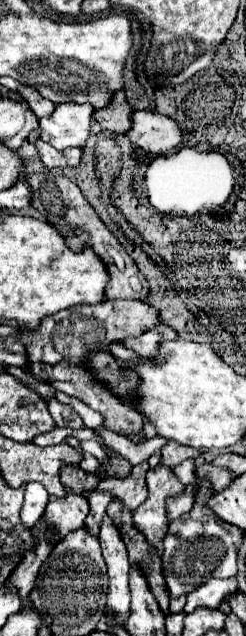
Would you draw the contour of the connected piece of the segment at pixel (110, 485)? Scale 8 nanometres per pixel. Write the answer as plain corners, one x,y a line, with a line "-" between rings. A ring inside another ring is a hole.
141,462
123,480
119,480
119,478
103,478
99,482
97,490
99,492
111,492
115,500
123,502
125,508
135,512
141,506
141,502
147,498
147,484
145,484
147,470
149,470
149,464

